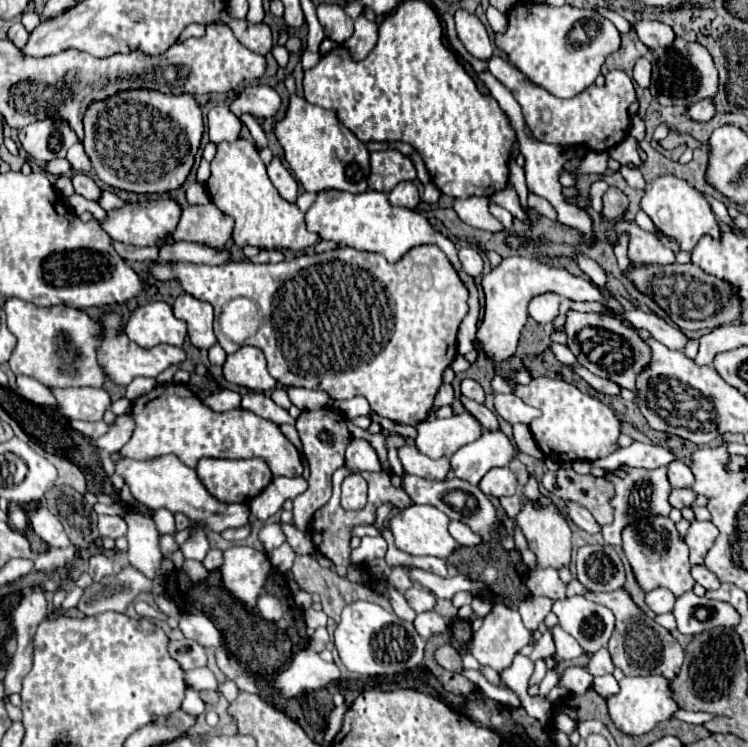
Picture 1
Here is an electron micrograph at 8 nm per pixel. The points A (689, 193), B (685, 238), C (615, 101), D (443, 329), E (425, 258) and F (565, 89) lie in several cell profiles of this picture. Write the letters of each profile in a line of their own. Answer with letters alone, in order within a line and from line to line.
A B
C
D E
F

